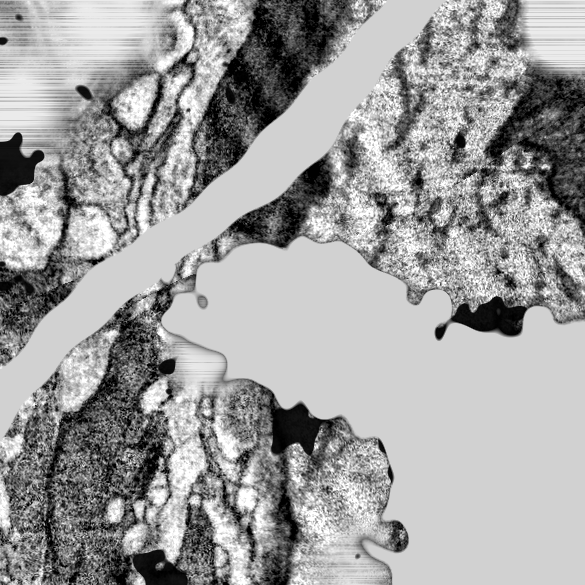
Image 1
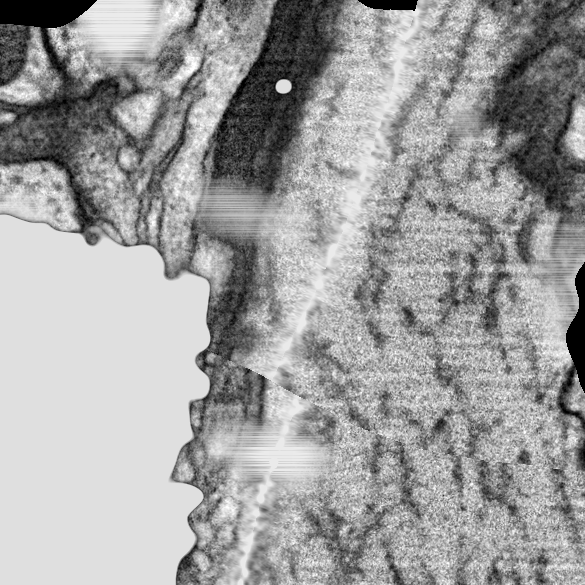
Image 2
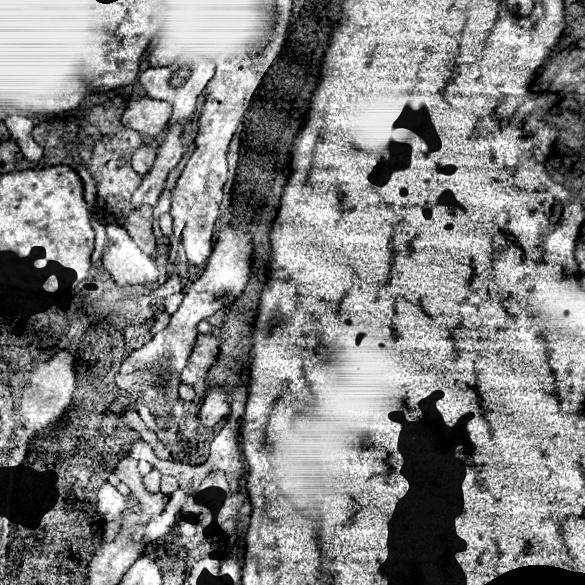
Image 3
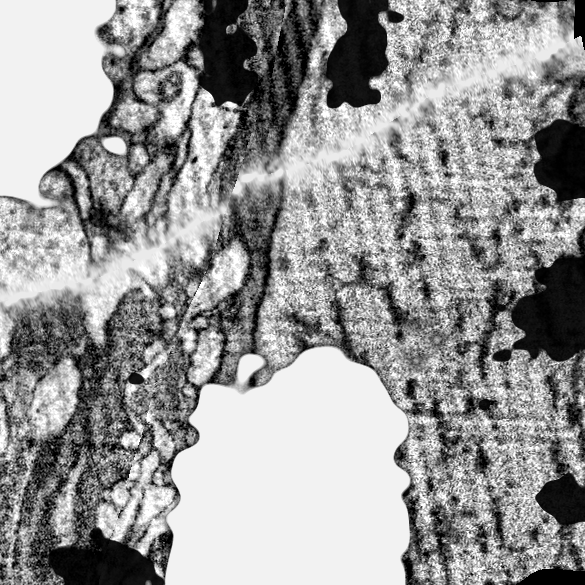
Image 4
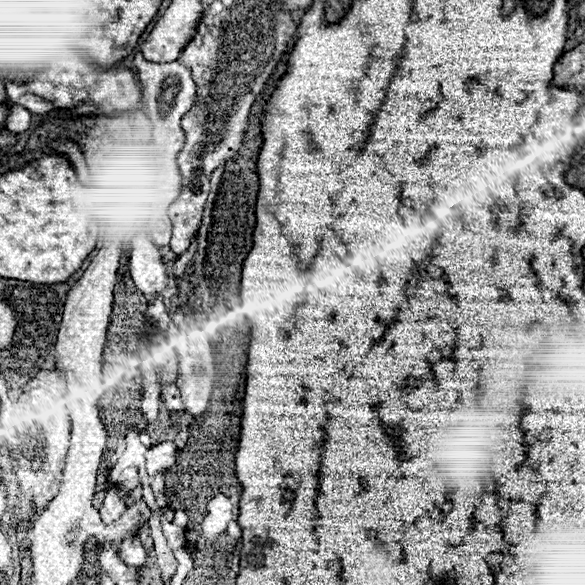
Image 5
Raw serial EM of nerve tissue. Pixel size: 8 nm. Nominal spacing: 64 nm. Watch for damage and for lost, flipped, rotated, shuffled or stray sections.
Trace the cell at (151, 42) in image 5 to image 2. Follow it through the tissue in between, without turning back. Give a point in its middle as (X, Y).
(182, 0)

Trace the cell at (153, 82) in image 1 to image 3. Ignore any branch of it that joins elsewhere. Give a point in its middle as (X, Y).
(148, 117)

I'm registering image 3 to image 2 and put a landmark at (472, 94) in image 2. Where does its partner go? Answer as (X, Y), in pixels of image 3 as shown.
(491, 97)

